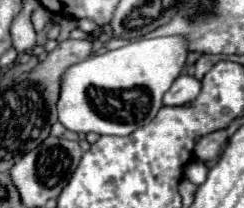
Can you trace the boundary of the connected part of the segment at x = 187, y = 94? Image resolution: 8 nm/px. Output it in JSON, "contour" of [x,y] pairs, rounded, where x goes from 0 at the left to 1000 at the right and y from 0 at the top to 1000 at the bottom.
{"contour":[[[742,361],[709,389],[701,428],[676,447],[668,466],[668,505],[676,514],[734,514],[734,505],[766,505],[783,486],[807,476],[824,438],[824,399],[799,370],[775,361]]]}

